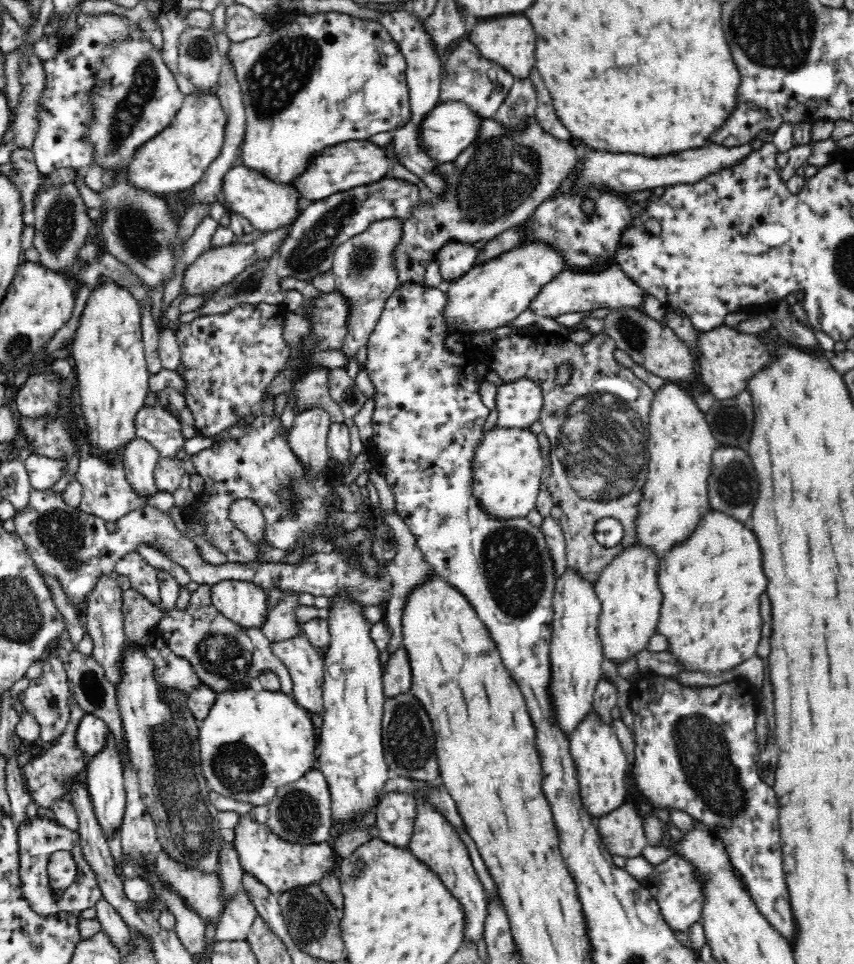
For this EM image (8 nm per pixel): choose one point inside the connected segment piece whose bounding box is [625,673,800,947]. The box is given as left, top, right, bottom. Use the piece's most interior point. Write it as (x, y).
(696, 751)

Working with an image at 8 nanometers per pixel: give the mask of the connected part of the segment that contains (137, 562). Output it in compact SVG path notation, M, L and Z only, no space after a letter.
M136 550L121 556L120 560L115 564L115 570L118 574L128 576L132 587L136 587L150 601L154 601L159 605L161 598L159 595L157 568L148 564Z

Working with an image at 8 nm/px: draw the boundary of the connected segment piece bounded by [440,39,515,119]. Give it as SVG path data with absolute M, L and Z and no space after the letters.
M467 39L458 43L456 49L446 55L443 65L440 100L466 101L474 111L478 111L486 119L491 118L496 112L515 81L515 78L499 64L484 58L478 47Z

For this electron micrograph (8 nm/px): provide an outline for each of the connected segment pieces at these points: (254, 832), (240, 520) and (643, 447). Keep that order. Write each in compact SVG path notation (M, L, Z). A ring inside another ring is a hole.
M243 814L234 826L233 844L244 870L256 876L274 895L313 885L320 885L329 875L335 874L340 858L334 852L331 842L309 846L280 840L271 834L265 824L252 820L250 814Z
M243 499L230 506L229 517L236 528L240 529L255 550L254 560L258 563L280 562L287 552L270 546L266 539L266 521L254 500Z
M603 332L592 334L590 341L582 345L567 338L561 345L554 345L554 338L550 334L542 333L498 339L488 351L489 368L496 371L502 383L533 378L543 387L545 402L539 421L552 443L549 452L551 473L547 479L547 487L556 503L557 519L564 531L567 566L578 568L592 583L597 581L599 572L602 572L614 555L626 545L637 541L636 520L641 514L639 505L650 464L650 455L647 454L647 422L654 391L632 369L618 364L614 359L616 348L616 343ZM566 365L573 368L573 376L569 384L560 386L556 384L556 377ZM606 517L616 518L623 525L623 539L611 548L600 545L594 537L595 524Z

